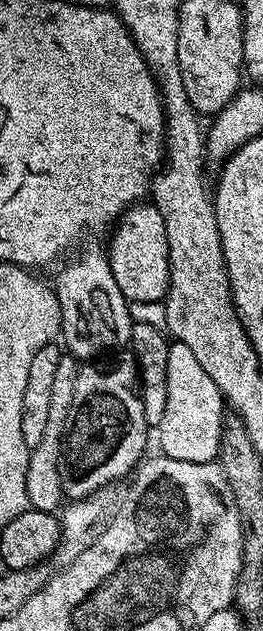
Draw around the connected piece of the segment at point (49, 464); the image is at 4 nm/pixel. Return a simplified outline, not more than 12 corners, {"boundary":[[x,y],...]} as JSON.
{"boundary":[[63,354],[52,381],[48,426],[30,449],[30,508],[57,513],[62,436],[79,361]]}

